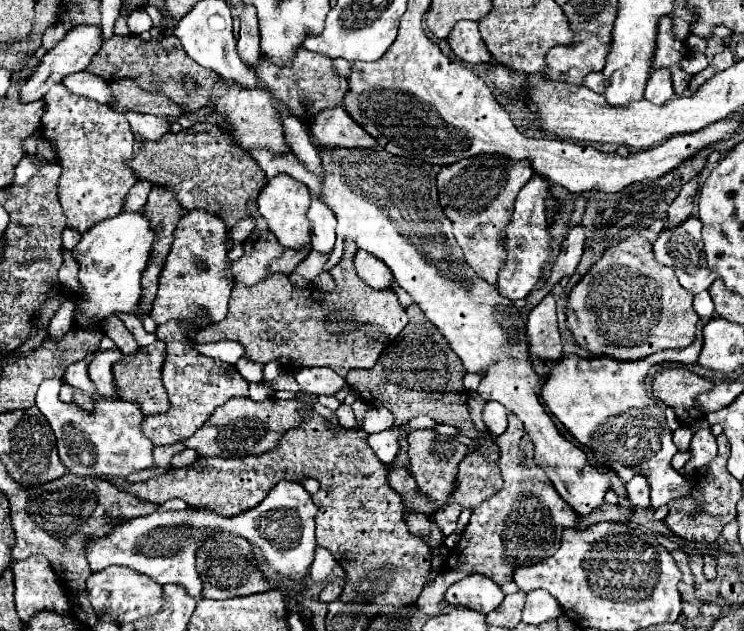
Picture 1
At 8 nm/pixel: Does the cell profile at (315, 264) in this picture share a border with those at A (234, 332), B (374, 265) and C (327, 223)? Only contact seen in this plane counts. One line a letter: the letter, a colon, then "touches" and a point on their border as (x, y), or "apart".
A: touches (296, 285)
B: apart
C: touches (320, 252)

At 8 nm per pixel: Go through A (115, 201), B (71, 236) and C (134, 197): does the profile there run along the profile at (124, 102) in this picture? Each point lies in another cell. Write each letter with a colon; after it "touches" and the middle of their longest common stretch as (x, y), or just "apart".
A: touches (115, 110)
B: apart
C: apart

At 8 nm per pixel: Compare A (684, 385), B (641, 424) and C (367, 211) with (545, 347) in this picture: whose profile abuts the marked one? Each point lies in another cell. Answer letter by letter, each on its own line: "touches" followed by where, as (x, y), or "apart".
A: apart
B: touches (558, 361)
C: touches (526, 333)

